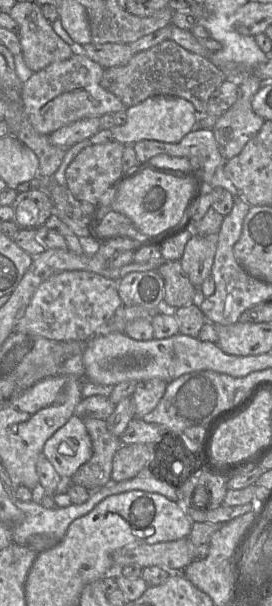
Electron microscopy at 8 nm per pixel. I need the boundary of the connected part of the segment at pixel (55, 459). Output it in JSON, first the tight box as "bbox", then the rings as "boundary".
{"bbox":[43,415,93,478],"boundary":[[[72,415],[45,443],[43,454],[62,478],[70,478],[93,454],[91,437],[83,420]]]}

